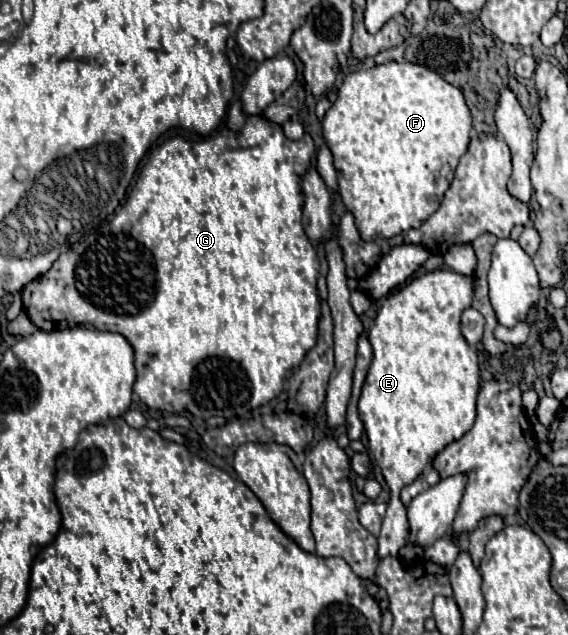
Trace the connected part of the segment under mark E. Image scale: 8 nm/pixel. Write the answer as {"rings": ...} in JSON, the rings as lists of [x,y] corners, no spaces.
{"rings":[[[434,270],[412,278],[408,284],[394,290],[378,310],[374,324],[368,332],[372,346],[372,362],[368,368],[358,412],[368,434],[370,450],[380,464],[384,480],[392,492],[384,516],[382,532],[378,536],[378,558],[398,556],[398,550],[408,542],[406,508],[400,502],[400,490],[414,482],[432,458],[450,442],[462,438],[476,418],[476,394],[480,386],[478,356],[460,332],[460,316],[472,304],[472,278],[452,270]]]}

